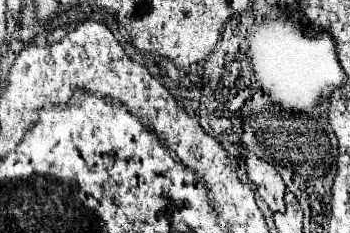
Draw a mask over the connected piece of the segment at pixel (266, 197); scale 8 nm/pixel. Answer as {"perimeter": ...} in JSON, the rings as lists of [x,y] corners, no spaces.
{"perimeter":[[[251,154],[247,158],[247,176],[271,212],[285,212],[285,182],[273,166],[263,166],[263,160]]]}

